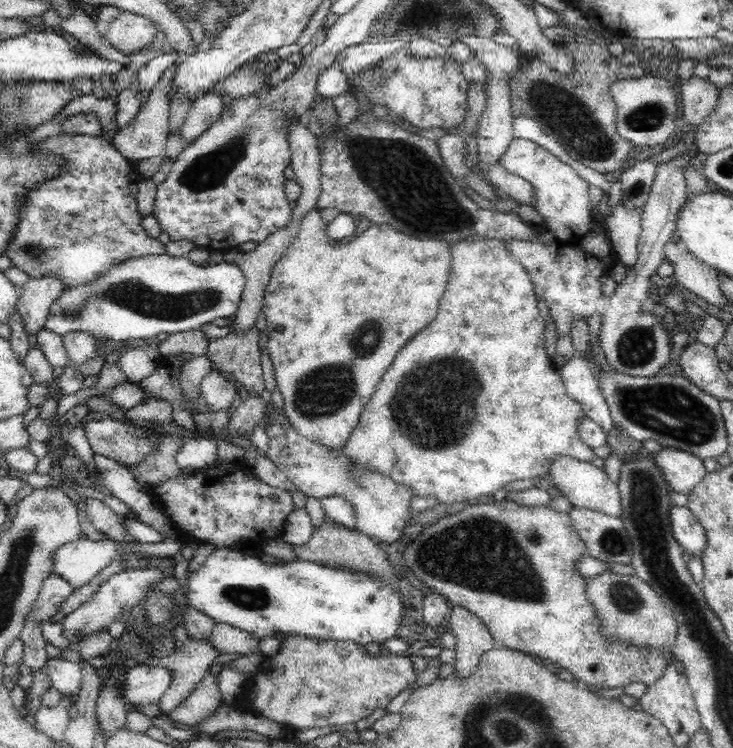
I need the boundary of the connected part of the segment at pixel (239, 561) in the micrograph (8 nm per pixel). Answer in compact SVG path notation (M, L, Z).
M216 549L203 565L186 574L186 592L189 603L198 612L215 620L218 624L229 624L247 632L259 641L277 638L276 634L292 634L308 640L335 640L353 642L362 647L396 636L400 614L405 609L402 594L392 592L389 586L373 580L369 574L355 574L340 568L326 568L313 562L294 561L289 564L264 563L257 555L244 555L229 549Z

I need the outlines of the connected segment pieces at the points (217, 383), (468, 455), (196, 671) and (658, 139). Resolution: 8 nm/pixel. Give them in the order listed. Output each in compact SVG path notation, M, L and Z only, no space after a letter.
M215 370L206 374L199 389L204 403L208 405L208 413L226 413L236 400L234 387Z
M480 236L478 240L468 238L454 243L451 247L451 263L447 289L440 299L436 318L424 330L415 334L394 356L372 398L364 405L357 427L343 445L343 455L350 460L350 465L358 467L360 471L388 477L396 485L406 486L412 496L430 496L438 504L446 506L454 502L468 502L480 496L493 495L496 490L516 480L548 475L556 456L567 456L572 460L579 460L580 463L591 463L593 451L582 444L578 437L578 420L584 418L584 413L578 403L566 396L558 368L554 366L552 358L544 352L545 328L538 313L538 301L533 293L530 275L521 264L512 260L500 240L483 240Z
M191 638L185 647L171 656L155 660L155 666L161 666L169 672L170 686L156 707L162 716L172 716L174 708L178 708L191 693L196 691L199 682L204 680L206 673L218 656L208 640L196 642Z
M640 76L640 80L620 80L611 86L616 103L616 128L624 140L638 146L658 146L676 130L676 118L680 112L681 91L672 88L668 80L656 80L656 76Z

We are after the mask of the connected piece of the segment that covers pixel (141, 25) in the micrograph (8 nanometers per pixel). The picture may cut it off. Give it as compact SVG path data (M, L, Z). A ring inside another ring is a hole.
M124 11L111 22L105 36L114 48L130 55L132 51L145 47L159 32L160 26L154 21Z

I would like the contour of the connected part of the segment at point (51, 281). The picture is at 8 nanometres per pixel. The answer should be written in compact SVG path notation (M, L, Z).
M29 278L28 284L20 288L17 315L26 336L34 338L46 329L50 308L63 292L61 282L55 278Z

